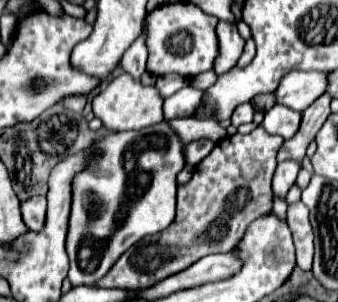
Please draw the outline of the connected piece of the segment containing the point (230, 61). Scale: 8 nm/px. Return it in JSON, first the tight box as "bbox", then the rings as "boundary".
{"bbox":[213,22,245,76],"boundary":[[[229,22],[217,24],[217,38],[219,38],[219,54],[213,64],[213,70],[217,72],[217,76],[221,76],[237,66],[237,60],[243,54],[245,40],[239,36],[237,26]]]}

